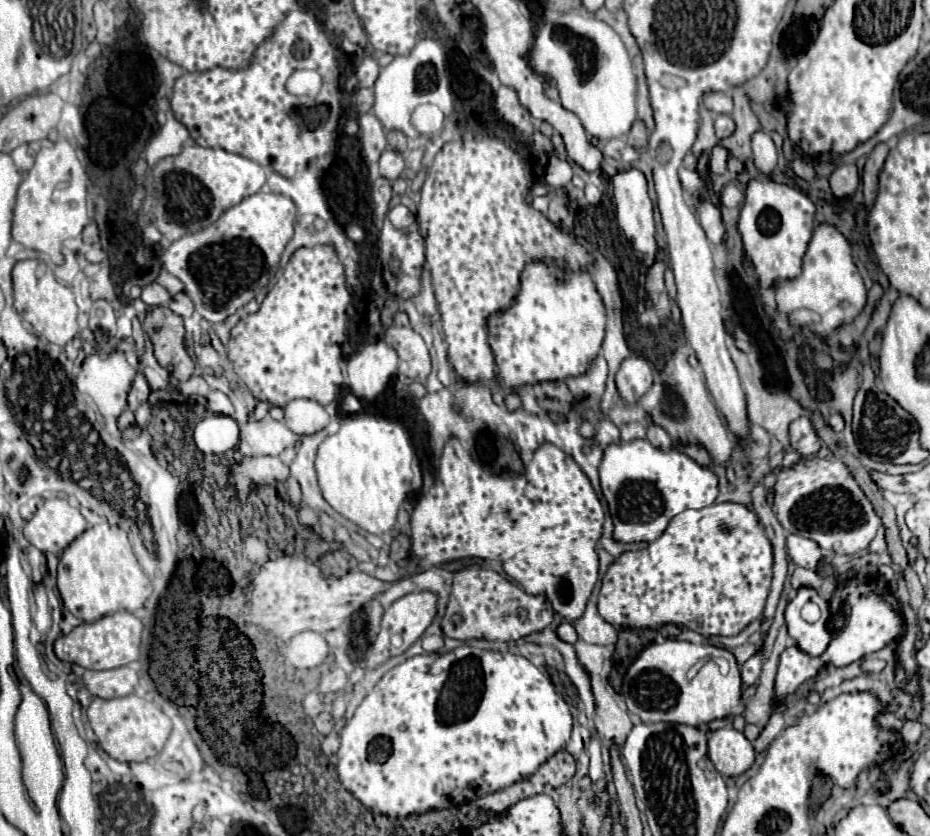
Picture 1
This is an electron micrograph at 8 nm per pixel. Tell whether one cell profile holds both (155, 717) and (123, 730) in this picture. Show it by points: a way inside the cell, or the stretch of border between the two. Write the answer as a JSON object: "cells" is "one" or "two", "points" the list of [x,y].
{"cells":"one","points":[[133,726]]}

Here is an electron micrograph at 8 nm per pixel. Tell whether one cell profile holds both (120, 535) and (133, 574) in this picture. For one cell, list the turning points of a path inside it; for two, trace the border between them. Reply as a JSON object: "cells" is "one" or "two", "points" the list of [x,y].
{"cells":"one","points":[[116,557]]}

